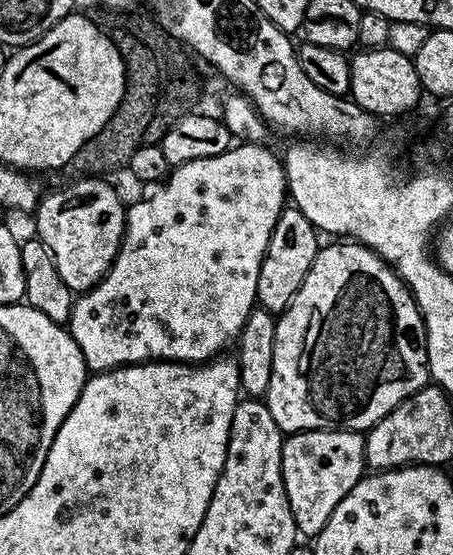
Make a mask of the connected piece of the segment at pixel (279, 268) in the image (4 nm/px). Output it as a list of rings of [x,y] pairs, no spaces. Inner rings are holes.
[[[295,206],[285,207],[270,234],[270,242],[262,258],[262,270],[258,270],[256,304],[259,307],[273,314],[287,310],[294,294],[302,286],[314,258],[320,252],[322,241],[319,238],[317,228],[310,222],[310,218],[306,218],[306,214],[302,214],[302,210]]]

